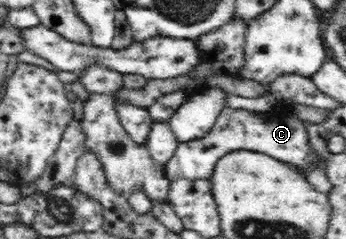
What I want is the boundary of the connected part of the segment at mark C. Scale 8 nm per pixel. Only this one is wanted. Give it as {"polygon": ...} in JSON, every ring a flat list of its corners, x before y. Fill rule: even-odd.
{"polygon":[[278,104,276,110,261,114,246,109,224,107,218,115,215,126,204,138,178,144,174,158,162,168,166,178,170,182,181,178,209,180,213,166,221,156,242,149,272,155,272,158,290,163,299,170,304,170,310,164,322,166,323,162,311,153,305,131,307,123,300,120,288,107]]}

